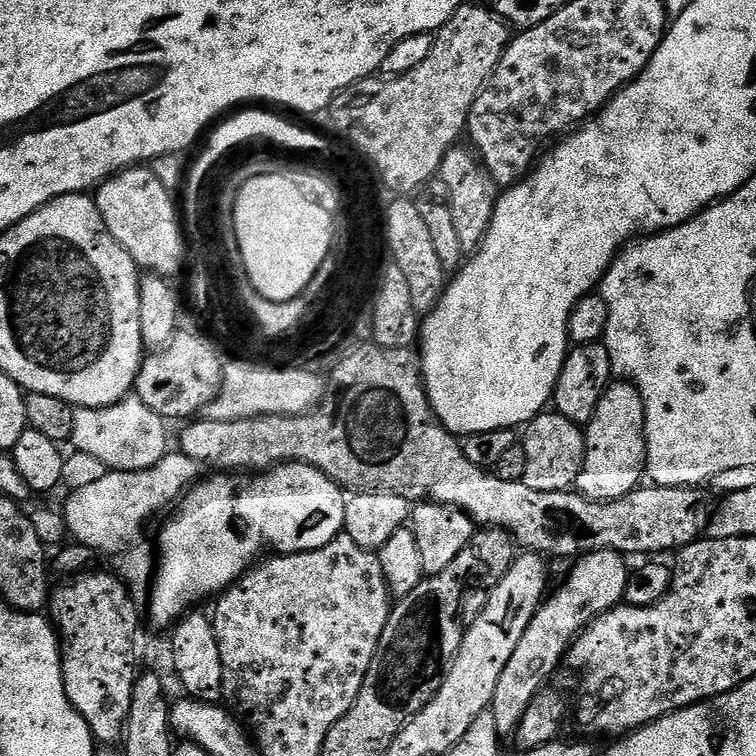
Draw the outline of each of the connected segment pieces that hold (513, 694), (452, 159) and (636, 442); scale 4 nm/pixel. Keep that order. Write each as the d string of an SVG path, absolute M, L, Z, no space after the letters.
M610 550L588 552L573 564L576 565L569 570L568 581L545 599L530 626L526 626L522 642L518 642L510 662L506 662L506 670L502 670L502 678L498 678L498 690L494 690L491 711L501 738L515 733L522 722L522 714L526 714L530 702L534 702L534 694L538 694L541 686L565 663L568 647L577 636L602 614L621 607L630 575L629 561L621 553Z
M457 146L451 148L442 158L442 166L438 179L446 182L449 191L449 208L454 220L454 231L464 250L476 250L484 242L484 235L494 218L498 185L494 178L488 175L479 155L471 147Z
M631 382L608 385L584 432L584 465L574 488L587 500L617 500L630 494L646 476L648 451L644 441L644 400Z

